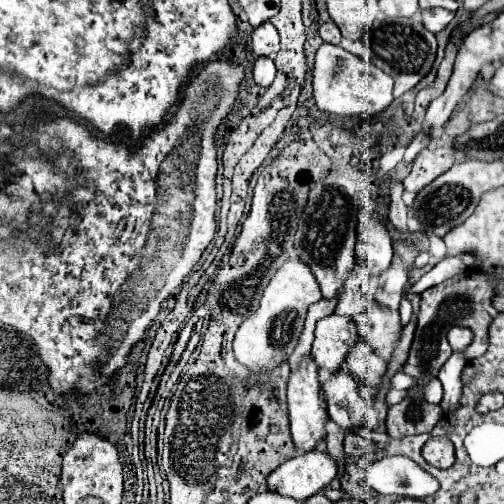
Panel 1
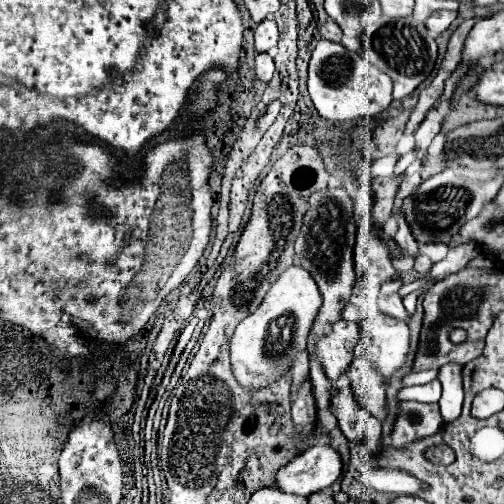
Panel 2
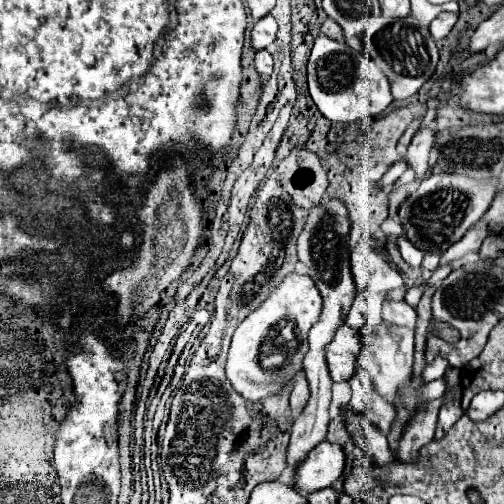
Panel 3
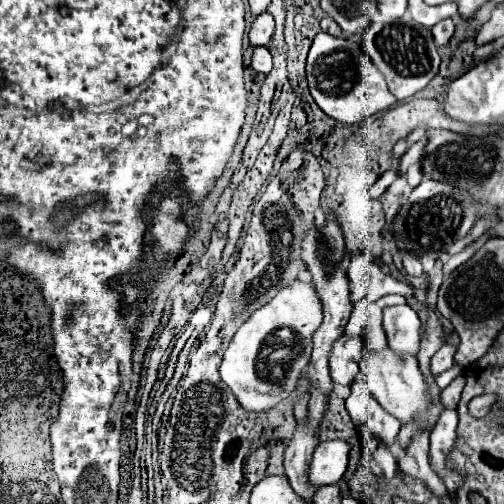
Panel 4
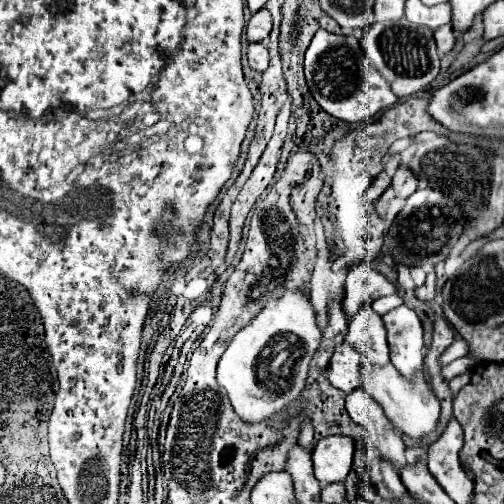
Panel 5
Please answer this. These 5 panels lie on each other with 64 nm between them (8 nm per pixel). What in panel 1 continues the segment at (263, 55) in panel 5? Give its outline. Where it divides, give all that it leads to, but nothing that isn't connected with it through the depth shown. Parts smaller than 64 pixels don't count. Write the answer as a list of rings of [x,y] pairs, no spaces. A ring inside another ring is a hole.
[[[260,56],[254,62],[254,82],[260,86],[270,86],[272,80],[276,76],[276,66],[272,62],[272,58],[268,56]]]

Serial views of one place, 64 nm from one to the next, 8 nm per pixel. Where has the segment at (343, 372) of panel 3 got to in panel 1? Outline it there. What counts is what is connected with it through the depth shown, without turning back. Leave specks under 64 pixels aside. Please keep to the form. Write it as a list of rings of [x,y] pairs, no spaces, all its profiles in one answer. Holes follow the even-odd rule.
[[[330,314],[316,324],[312,358],[324,376],[332,376],[346,362],[358,338],[356,322],[346,316]]]

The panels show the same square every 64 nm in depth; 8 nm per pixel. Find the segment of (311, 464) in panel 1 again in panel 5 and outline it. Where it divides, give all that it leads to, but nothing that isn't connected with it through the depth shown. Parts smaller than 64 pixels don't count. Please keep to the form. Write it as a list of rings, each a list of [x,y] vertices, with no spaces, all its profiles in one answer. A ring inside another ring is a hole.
[[[326,436],[324,440],[318,440],[312,452],[314,476],[322,484],[342,482],[352,470],[352,458],[354,440],[348,440],[348,436]]]

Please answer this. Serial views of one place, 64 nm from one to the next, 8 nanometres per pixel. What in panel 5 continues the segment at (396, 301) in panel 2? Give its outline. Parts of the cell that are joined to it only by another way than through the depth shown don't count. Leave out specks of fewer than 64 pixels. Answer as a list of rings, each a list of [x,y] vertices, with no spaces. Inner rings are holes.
[[[404,304],[384,314],[382,320],[388,332],[392,364],[408,382],[412,382],[416,374],[424,370],[422,322],[416,312]]]

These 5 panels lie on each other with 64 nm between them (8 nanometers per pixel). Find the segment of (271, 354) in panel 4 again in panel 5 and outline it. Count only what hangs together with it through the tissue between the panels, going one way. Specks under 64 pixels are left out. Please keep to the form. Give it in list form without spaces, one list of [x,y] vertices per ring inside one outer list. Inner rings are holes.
[[[288,290],[280,300],[260,310],[256,318],[234,336],[218,362],[216,380],[226,390],[240,420],[260,424],[298,400],[306,386],[308,366],[320,344],[320,336],[310,298],[298,290]]]

